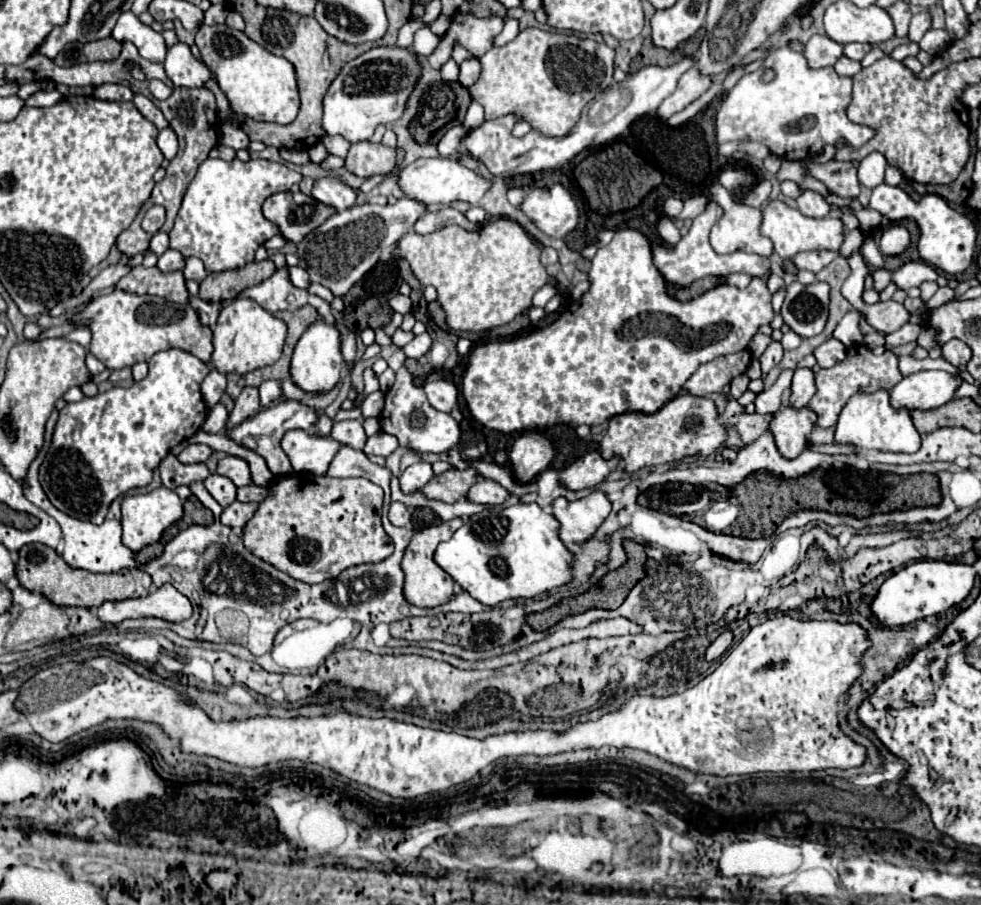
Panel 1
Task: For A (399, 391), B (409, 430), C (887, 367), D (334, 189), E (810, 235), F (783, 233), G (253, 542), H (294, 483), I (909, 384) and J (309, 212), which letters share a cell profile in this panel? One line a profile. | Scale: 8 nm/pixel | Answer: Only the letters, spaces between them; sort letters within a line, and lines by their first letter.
A B
C
D
E F
G H
I
J

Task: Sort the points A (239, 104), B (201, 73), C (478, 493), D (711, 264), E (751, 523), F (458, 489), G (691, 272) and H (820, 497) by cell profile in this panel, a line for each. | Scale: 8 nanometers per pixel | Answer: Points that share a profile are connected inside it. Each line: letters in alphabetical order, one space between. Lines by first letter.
A
B
C
D G
E H
F

